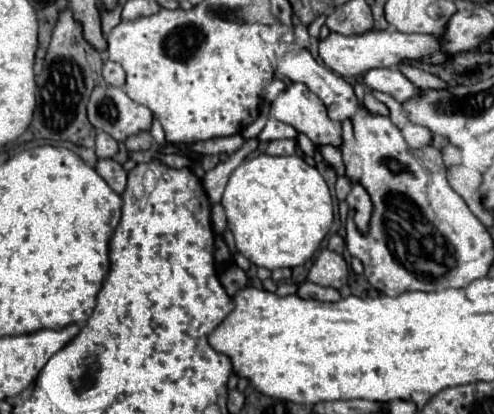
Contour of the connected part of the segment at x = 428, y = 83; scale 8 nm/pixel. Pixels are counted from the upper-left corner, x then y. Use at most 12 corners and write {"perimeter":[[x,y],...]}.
{"perimeter":[[400,63],[400,69],[418,89],[444,89],[440,77]]}

